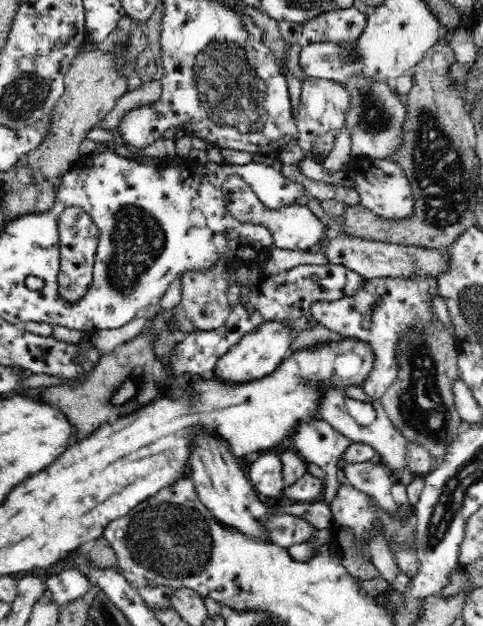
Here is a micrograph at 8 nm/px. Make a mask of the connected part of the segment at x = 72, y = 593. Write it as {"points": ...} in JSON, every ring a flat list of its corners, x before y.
{"points":[[65,568,59,575,47,576,46,587,55,595,56,603,61,608,71,601,84,597,92,587,87,571]]}

